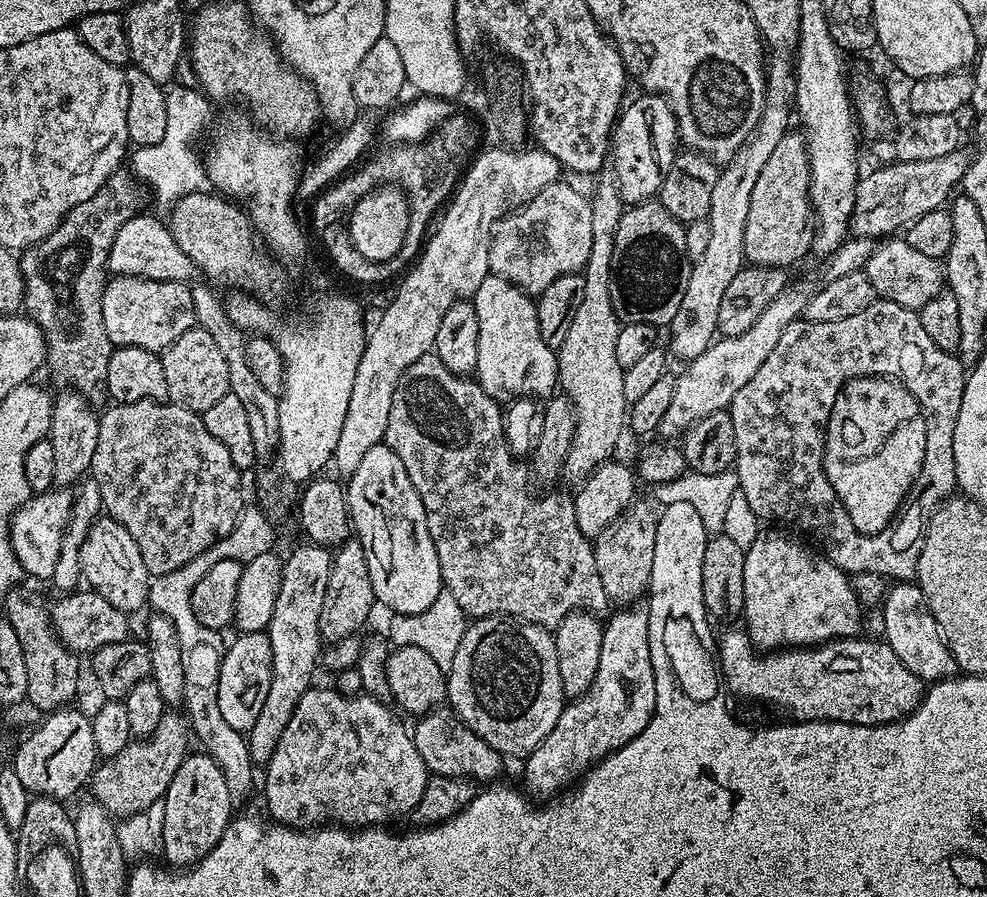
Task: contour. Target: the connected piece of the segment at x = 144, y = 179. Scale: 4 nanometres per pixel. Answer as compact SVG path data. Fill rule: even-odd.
M181 62L176 67L175 79L184 88L169 87L166 92L166 135L155 146L142 146L131 153L132 172L144 184L156 188L156 200L171 206L186 194L205 191L209 187L208 171L204 169L201 153L192 149L196 135L208 120L210 101L197 87L198 81L191 63Z

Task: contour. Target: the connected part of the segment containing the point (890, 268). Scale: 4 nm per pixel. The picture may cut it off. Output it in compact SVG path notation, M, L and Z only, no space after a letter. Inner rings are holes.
M888 238L881 244L884 244L881 248L880 245L873 247L862 269L877 297L898 302L898 306L919 310L926 302L940 295L946 284L944 266L940 260L914 250L914 246L910 246L902 238Z

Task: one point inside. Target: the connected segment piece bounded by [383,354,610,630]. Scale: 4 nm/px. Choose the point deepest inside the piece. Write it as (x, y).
(502, 551)

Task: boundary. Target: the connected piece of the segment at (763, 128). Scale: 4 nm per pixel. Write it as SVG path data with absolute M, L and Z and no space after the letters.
M773 55L773 60L769 59L764 73L764 109L762 118L758 118L756 128L748 136L748 141L736 151L734 158L730 158L727 164L719 169L714 191L710 197L710 210L708 211L708 225L710 226L710 242L706 246L706 251L702 253L702 258L691 261L692 269L690 278L686 282L686 294L682 294L682 302L678 306L678 314L674 314L670 331L672 331L672 352L681 362L687 362L698 358L711 346L712 341L718 336L718 309L722 302L722 297L726 295L726 286L730 286L730 278L738 274L740 269L745 267L744 243L746 242L746 214L750 214L750 194L754 194L754 186L758 182L758 174L762 174L762 166L766 166L766 158L770 158L770 150L778 146L778 142L784 137L784 133L789 131L788 115L791 117L794 112L796 102L796 74L791 63L788 64L783 55Z

